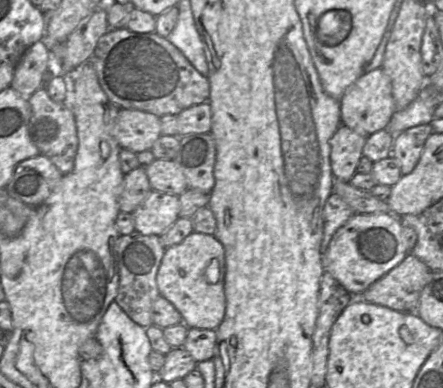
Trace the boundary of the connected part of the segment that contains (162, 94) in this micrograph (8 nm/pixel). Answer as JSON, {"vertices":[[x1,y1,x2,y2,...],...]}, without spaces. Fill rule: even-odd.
{"vertices":[[126,27,109,28,99,38,90,62,96,71,101,89,109,101,120,109,138,109,158,117,165,114,177,115,192,105,206,102,210,94,208,78,198,72,178,48,155,31,137,33]]}

